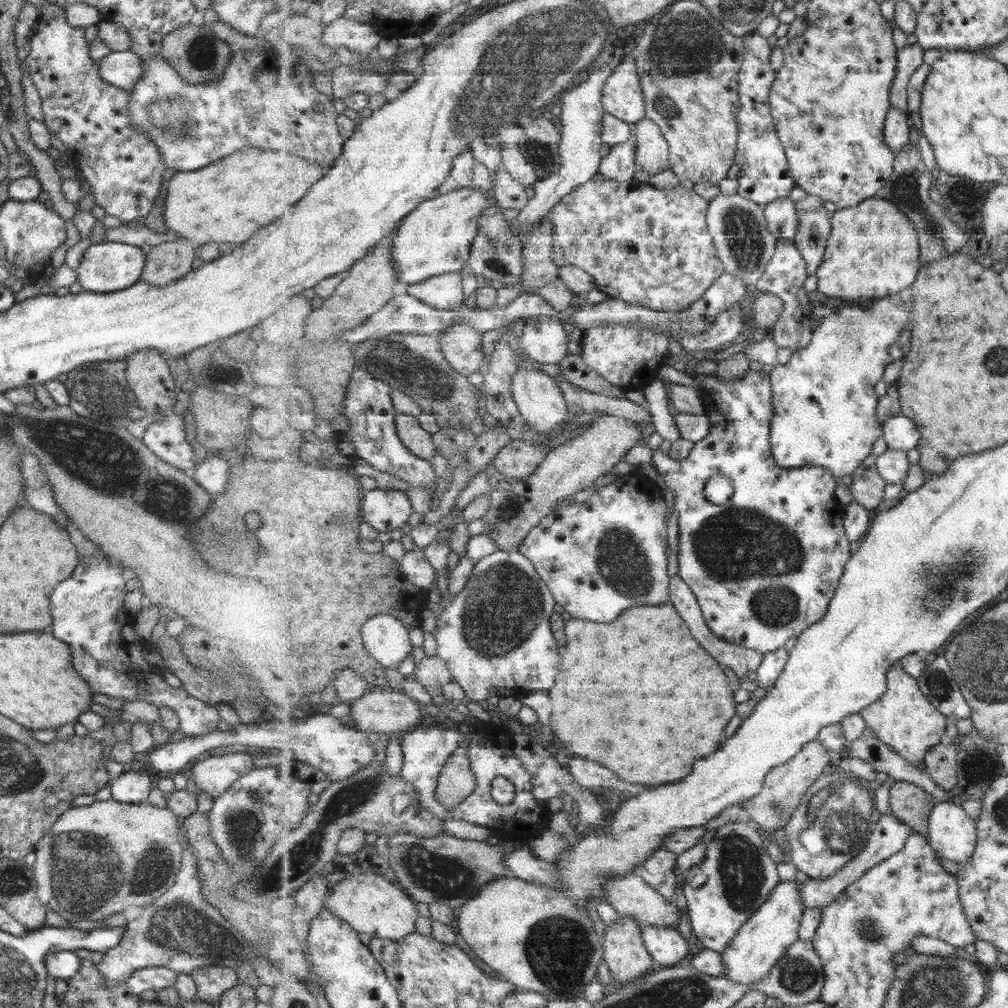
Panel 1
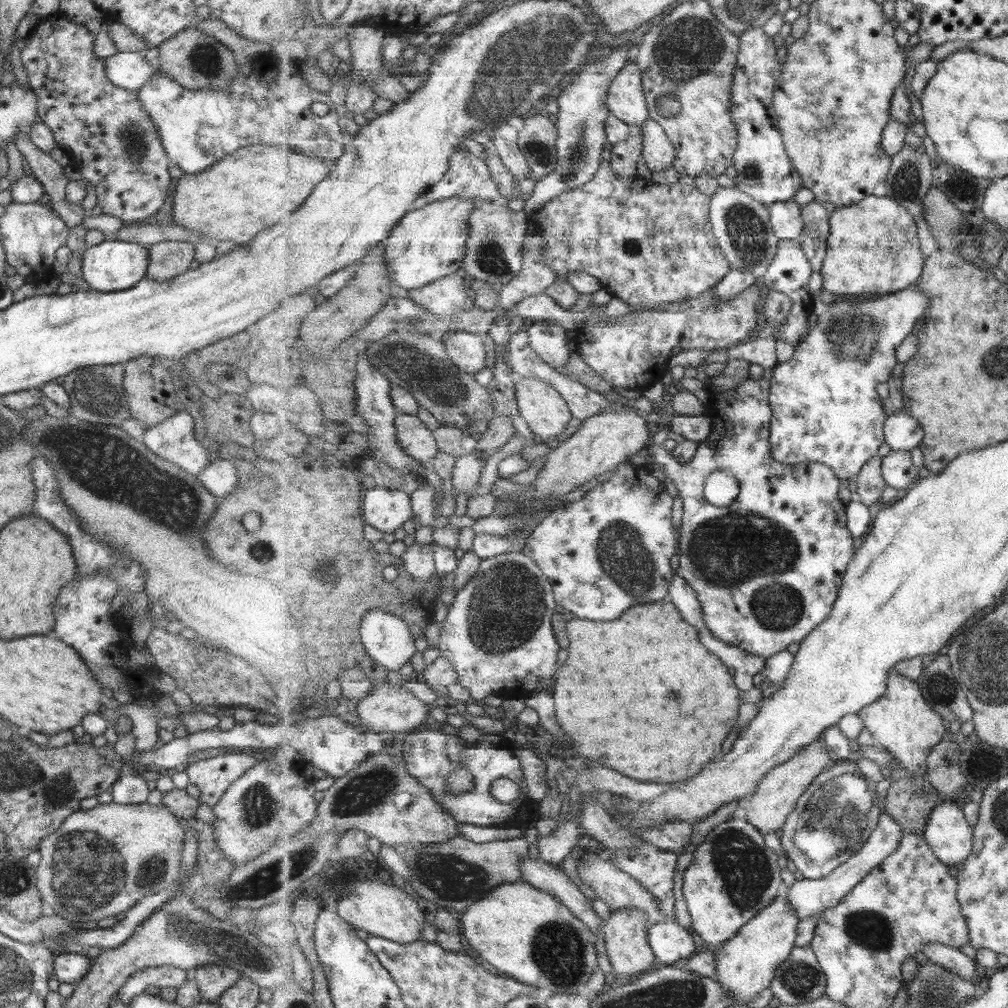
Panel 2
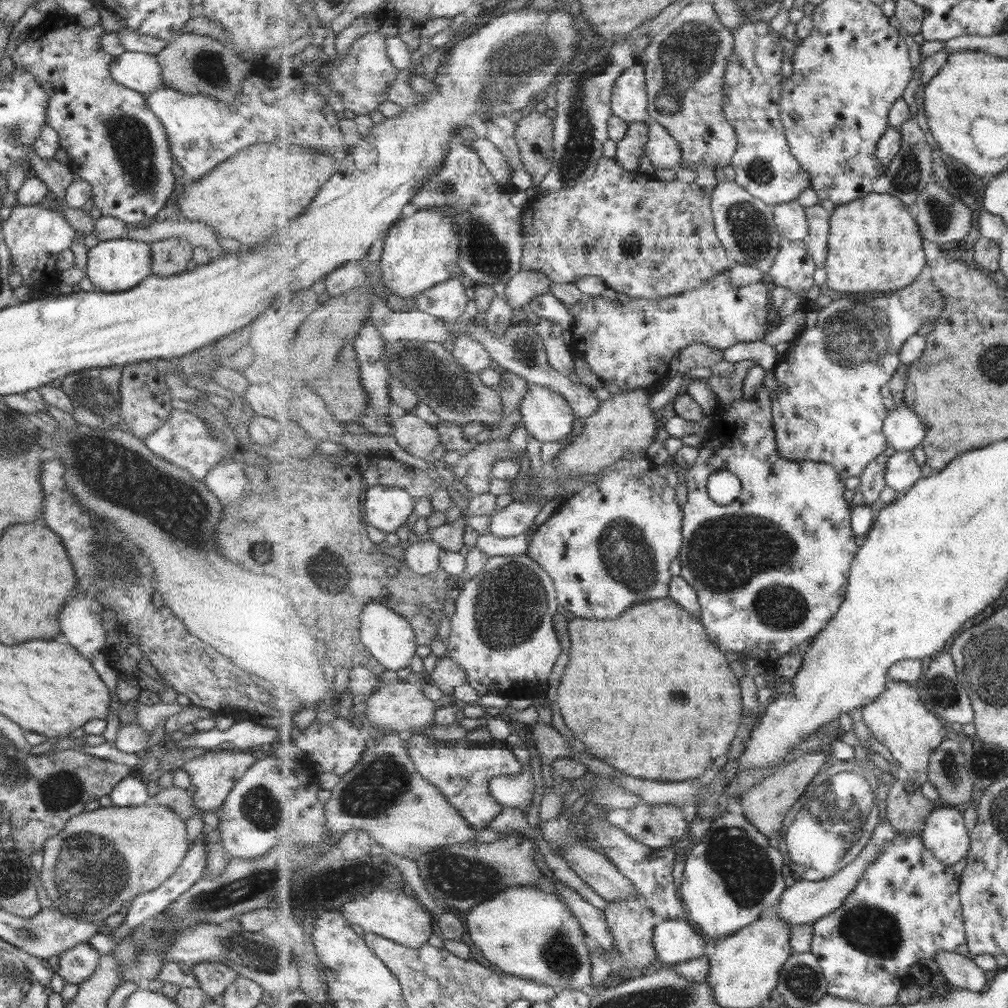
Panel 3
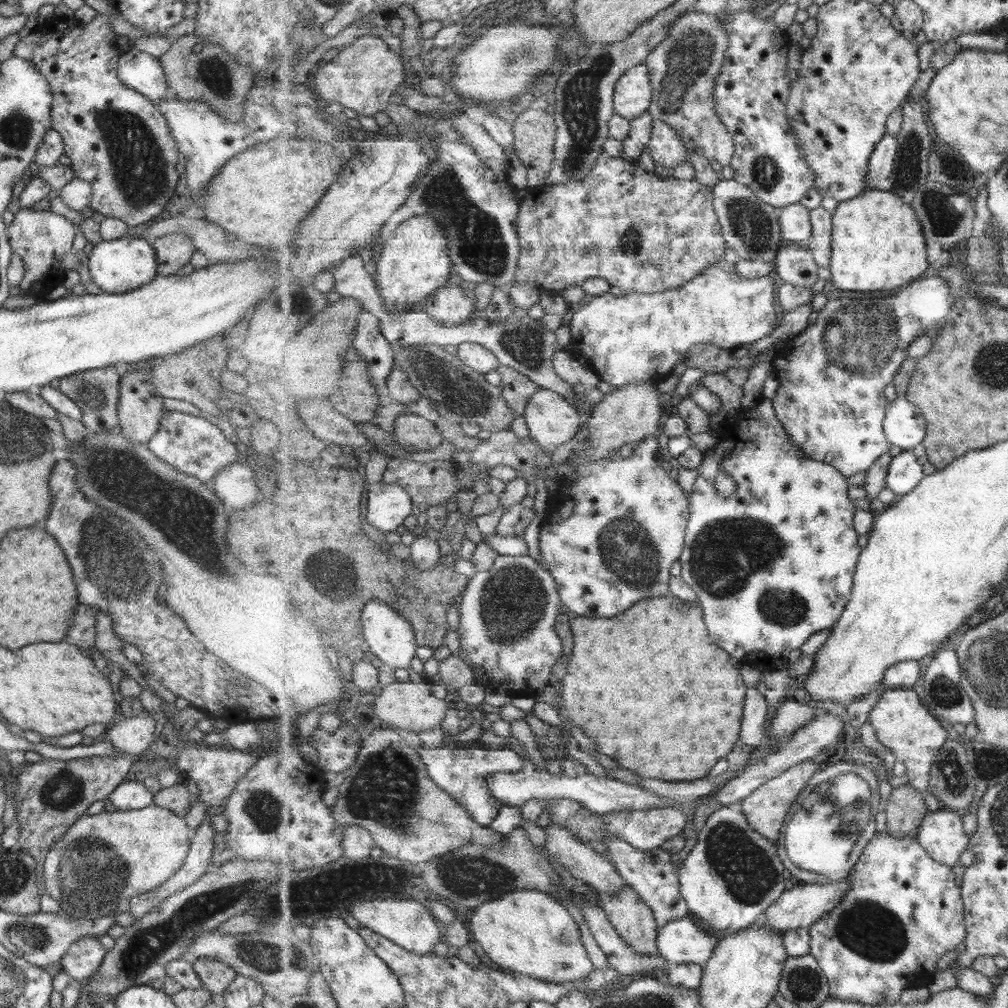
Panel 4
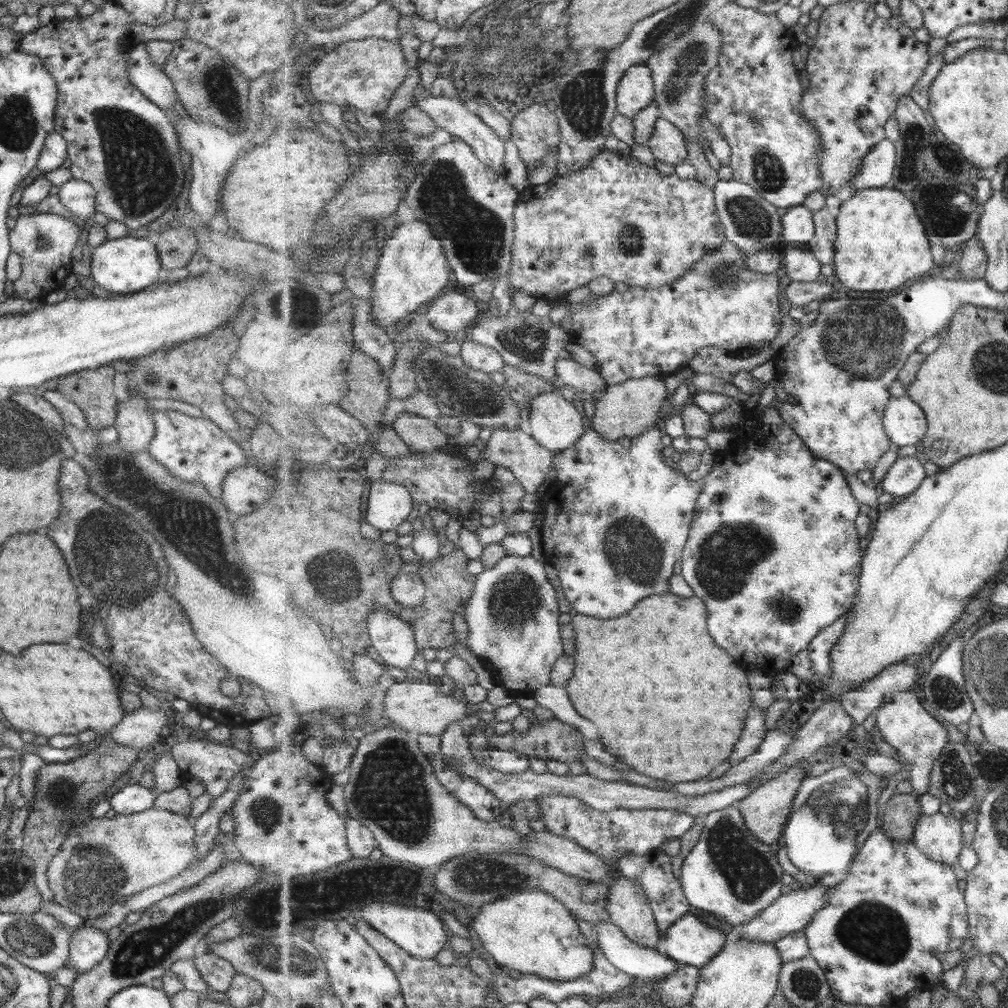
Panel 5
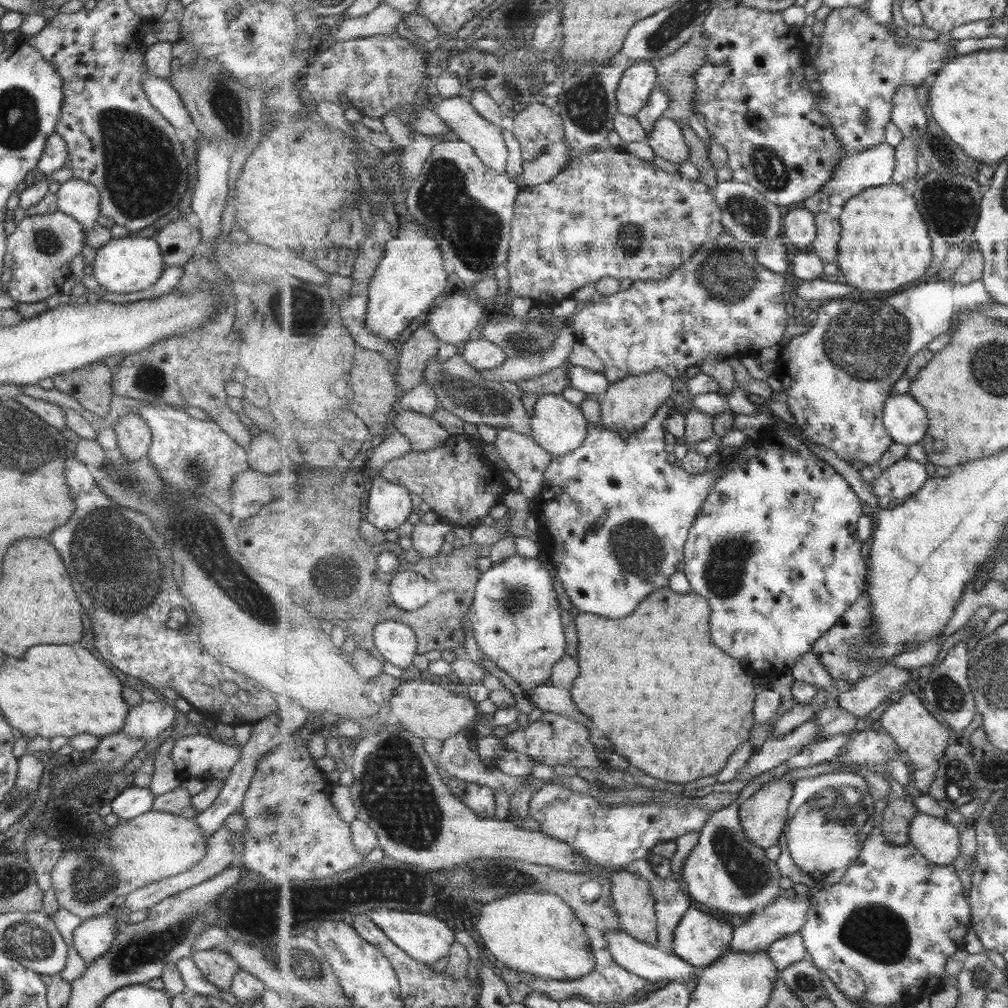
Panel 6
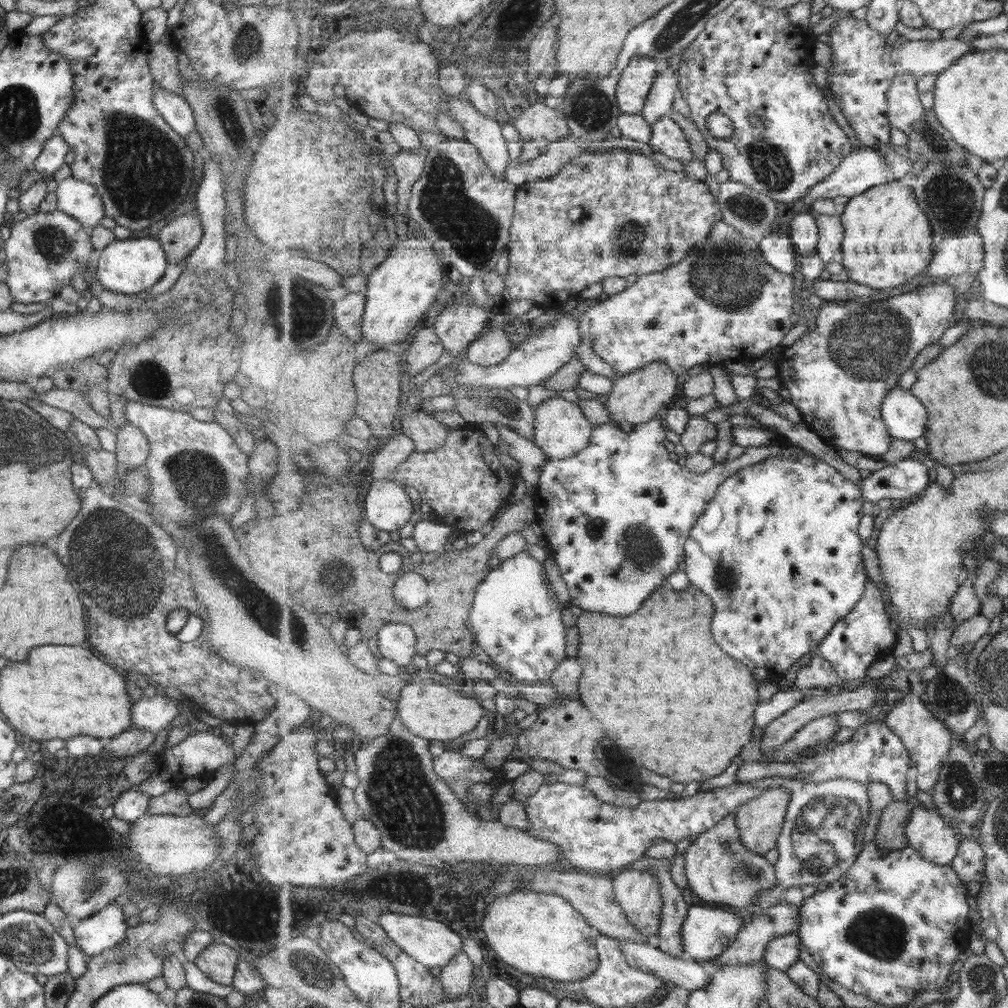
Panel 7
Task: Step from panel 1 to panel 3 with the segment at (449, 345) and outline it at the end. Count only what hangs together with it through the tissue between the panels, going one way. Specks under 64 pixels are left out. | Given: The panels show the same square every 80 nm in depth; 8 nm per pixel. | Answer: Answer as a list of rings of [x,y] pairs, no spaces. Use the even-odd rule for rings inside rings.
[[[459,337],[453,342],[451,352],[467,371],[473,373],[480,373],[485,368],[489,368],[494,361],[486,346],[473,337]]]

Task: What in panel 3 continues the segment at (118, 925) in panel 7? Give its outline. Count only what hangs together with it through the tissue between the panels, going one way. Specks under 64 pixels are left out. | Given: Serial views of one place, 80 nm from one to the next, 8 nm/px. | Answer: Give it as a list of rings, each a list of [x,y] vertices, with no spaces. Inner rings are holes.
[[[80,942],[58,955],[58,968],[56,973],[67,984],[79,984],[95,970],[99,955],[86,942]]]

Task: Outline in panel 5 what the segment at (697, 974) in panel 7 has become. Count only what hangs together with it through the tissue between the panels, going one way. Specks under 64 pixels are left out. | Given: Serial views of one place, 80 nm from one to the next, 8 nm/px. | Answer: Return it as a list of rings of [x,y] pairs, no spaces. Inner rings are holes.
[[[613,921],[596,922],[598,946],[619,970],[655,983],[672,975],[680,962],[638,942],[633,942]]]

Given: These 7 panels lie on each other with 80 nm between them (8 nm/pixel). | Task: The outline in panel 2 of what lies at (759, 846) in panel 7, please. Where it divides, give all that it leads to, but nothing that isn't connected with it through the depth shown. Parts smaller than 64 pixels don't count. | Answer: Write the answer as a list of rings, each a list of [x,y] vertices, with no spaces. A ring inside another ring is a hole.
[[[822,740],[807,745],[785,764],[777,765],[762,778],[757,792],[745,800],[738,801],[747,814],[748,821],[754,824],[763,834],[771,834],[775,830],[781,830],[787,816],[795,810],[801,794],[805,793],[808,786],[833,763],[834,757]]]

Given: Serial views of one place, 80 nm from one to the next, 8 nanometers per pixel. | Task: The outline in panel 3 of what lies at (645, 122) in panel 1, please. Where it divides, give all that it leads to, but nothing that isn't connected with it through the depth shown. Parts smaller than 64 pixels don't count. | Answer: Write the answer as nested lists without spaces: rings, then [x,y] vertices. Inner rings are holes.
[[[649,116],[646,121],[649,126],[649,142],[645,156],[657,169],[678,169],[683,162],[683,151],[679,142],[667,133],[667,128]]]

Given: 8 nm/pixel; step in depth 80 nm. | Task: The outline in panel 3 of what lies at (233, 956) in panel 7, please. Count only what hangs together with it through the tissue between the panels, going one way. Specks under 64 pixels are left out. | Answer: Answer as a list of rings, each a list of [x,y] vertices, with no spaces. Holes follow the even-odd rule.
[[[218,961],[200,962],[191,967],[196,985],[208,996],[210,1001],[213,996],[221,996],[227,986],[238,977],[234,970]]]

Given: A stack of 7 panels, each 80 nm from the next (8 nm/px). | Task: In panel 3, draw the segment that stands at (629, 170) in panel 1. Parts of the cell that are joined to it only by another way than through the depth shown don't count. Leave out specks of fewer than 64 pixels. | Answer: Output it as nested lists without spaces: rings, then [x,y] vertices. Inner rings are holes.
[[[647,122],[630,124],[627,137],[617,144],[616,160],[625,170],[638,170],[649,142]]]

